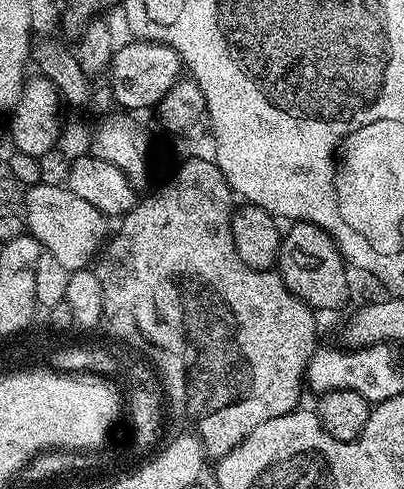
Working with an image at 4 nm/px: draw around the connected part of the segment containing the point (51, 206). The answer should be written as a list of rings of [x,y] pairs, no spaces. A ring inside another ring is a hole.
[[[31,186],[25,194],[25,225],[29,233],[34,235],[34,239],[42,245],[43,251],[56,256],[56,260],[60,260],[60,264],[64,264],[68,271],[87,269],[95,261],[100,247],[107,241],[107,215],[92,208],[88,200],[80,200],[80,196],[76,196],[72,191],[61,190],[56,186]]]

